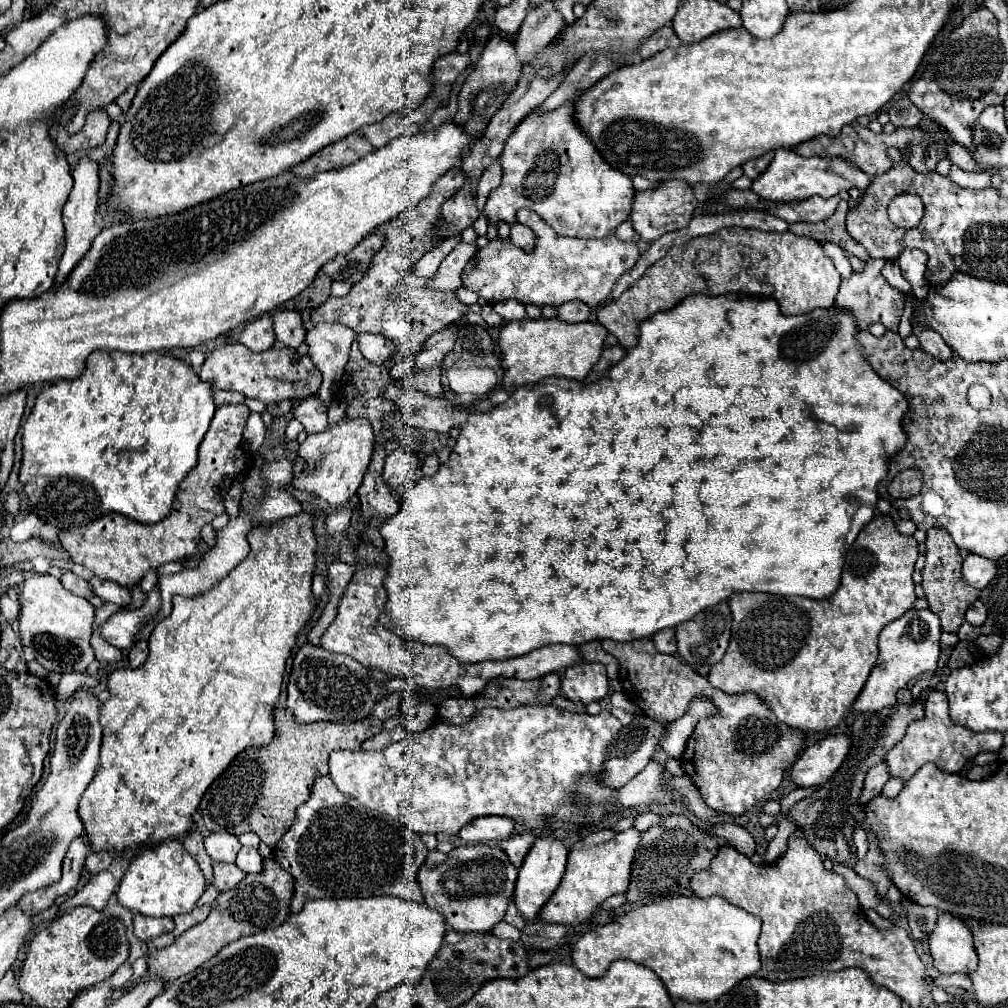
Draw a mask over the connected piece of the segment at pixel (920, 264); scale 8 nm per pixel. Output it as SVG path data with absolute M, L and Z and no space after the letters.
M906 248L900 254L898 262L900 262L900 268L902 268L904 278L912 284L914 296L918 300L924 300L926 294L928 294L928 284L926 284L926 278L924 278L928 254L924 254L922 250L910 250L910 248Z

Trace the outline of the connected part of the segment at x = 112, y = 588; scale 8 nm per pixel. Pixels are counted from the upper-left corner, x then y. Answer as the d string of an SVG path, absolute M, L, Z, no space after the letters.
M92 578L90 580L92 588L94 588L94 594L100 596L104 602L114 602L118 606L126 606L130 602L130 592L128 588L116 584L116 582L110 582L110 580L100 580L100 578Z

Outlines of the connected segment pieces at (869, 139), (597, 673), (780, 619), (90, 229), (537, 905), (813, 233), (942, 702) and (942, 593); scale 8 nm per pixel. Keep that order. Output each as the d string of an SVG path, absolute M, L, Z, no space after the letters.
M852 122L850 126L844 126L838 136L832 136L832 138L826 138L826 136L812 138L812 140L808 140L808 142L796 146L794 152L798 152L800 156L842 156L842 158L846 158L848 162L856 164L856 166L858 166L862 172L866 172L868 176L878 176L880 172L884 172L884 170L890 168L890 160L886 158L886 150L888 150L888 148L894 146L894 148L898 148L898 150L904 150L904 148L910 146L912 154L916 152L916 172L922 172L922 174L926 172L926 174L928 174L928 172L934 172L936 168L932 168L932 164L924 160L926 150L920 150L920 146L918 146L918 142L926 142L926 138L928 138L928 136L926 136L926 132L924 132L920 126L916 126L916 128L898 128L898 130L892 132L892 134L884 134L884 132L874 134L870 128L860 126L858 122Z
M580 662L562 674L562 694L572 702L598 702L608 694L606 668L596 662Z
M880 514L876 518L872 518L858 534L856 542L848 548L846 552L846 560L844 560L844 568L842 568L842 582L840 582L840 588L824 598L824 600L812 600L812 598L800 598L800 596L774 596L774 594L752 594L752 592L736 592L730 596L730 608L732 608L732 638L730 638L730 646L724 654L724 658L716 664L710 666L710 674L708 674L708 680L714 688L726 692L726 694L740 694L740 692L754 692L756 696L760 696L776 714L776 718L780 722L786 722L788 726L794 726L794 728L800 728L804 732L808 730L816 730L816 732L822 732L822 730L828 730L828 728L834 728L838 726L850 712L854 700L858 698L860 690L864 688L864 682L866 678L870 676L870 670L872 666L876 664L876 658L878 658L878 634L882 632L882 628L886 624L890 624L892 620L900 618L904 612L908 612L916 600L916 594L914 594L914 582L912 582L912 572L914 572L914 564L916 564L916 558L918 558L918 542L912 538L912 536L902 536L896 526L894 526L894 520L890 514Z
M80 156L80 160L76 162L72 176L74 176L74 188L68 196L68 202L64 204L64 230L66 230L66 250L60 258L58 264L58 274L56 274L56 282L64 282L64 278L72 272L72 268L76 266L76 262L82 260L82 256L88 252L92 238L102 230L100 224L96 222L96 208L98 208L98 170L100 164L90 160L88 156Z
M548 836L536 838L532 850L526 854L524 864L518 870L518 882L514 890L514 902L524 918L530 920L538 918L540 908L544 906L544 902L548 902L548 898L554 894L554 890L562 880L562 874L566 870L566 856L568 856L568 846L562 840L548 838Z
M842 200L836 208L836 212L822 220L822 222L798 222L790 226L790 232L800 234L800 236L810 236L818 242L832 242L840 248L844 248L848 254L860 258L860 260L870 260L870 254L864 250L864 246L860 246L848 232L846 232L846 212L848 212L848 204Z
M932 690L926 698L924 706L924 718L912 722L906 730L906 736L886 754L886 764L890 768L890 776L898 776L902 780L912 778L920 766L928 760L940 766L946 772L960 772L964 764L974 758L978 752L996 752L1002 748L1002 734L996 734L996 730L990 732L968 732L958 722L952 722L948 714L948 698L942 690Z
M930 528L926 532L926 564L922 570L922 588L928 600L928 608L938 614L940 622L942 622L942 630L956 634L958 628L964 622L964 612L968 610L968 606L978 600L980 592L972 586L968 586L968 582L964 582L964 576L960 572L962 568L962 556L960 550L954 546L950 534L944 528Z

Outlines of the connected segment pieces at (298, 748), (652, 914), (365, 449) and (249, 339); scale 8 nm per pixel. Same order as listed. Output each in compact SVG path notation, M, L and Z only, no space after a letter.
M278 708L272 742L266 748L250 747L240 753L206 790L198 808L204 826L210 832L230 832L234 836L254 832L274 848L292 826L296 808L308 800L314 780L328 774L328 754L332 750L360 750L362 742L380 730L382 722L372 716L352 724L298 724L288 708Z
M672 896L662 902L638 906L632 912L620 916L616 922L598 926L584 936L572 948L572 958L578 970L590 978L600 978L606 974L614 960L634 960L638 964L654 970L664 982L672 1000L686 1000L692 1004L712 1002L732 990L738 982L754 976L760 970L760 956L756 940L760 936L760 920L742 908L736 908L722 896L698 898L698 896Z
M344 418L336 426L326 428L320 434L308 436L300 444L298 456L304 460L304 472L294 476L292 486L296 490L316 494L320 500L326 500L330 506L344 506L360 488L364 474L368 470L368 464L372 460L372 452L374 452L372 426L362 418L358 420Z
M262 316L254 322L250 322L242 334L240 334L240 342L252 350L252 352L264 352L268 350L276 338L274 338L274 330L272 330L272 320L268 316Z

